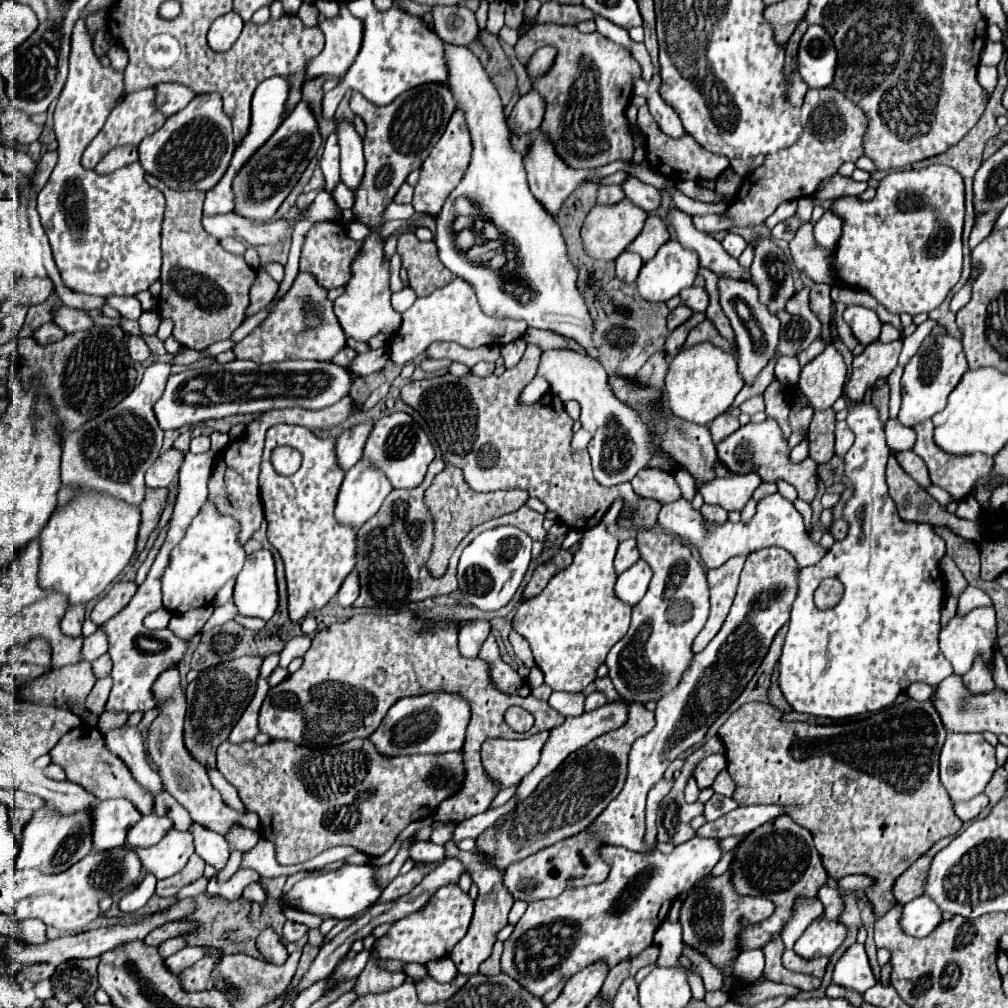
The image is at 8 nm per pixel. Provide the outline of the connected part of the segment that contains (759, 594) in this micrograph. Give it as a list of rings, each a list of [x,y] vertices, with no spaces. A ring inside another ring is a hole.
[[[767,547],[747,555],[737,587],[737,597],[721,631],[701,653],[695,655],[691,671],[683,675],[679,687],[671,695],[665,695],[657,701],[655,727],[647,735],[637,739],[631,747],[629,773],[621,793],[587,827],[587,833],[591,833],[605,845],[623,845],[627,849],[639,851],[639,847],[643,845],[645,799],[649,789],[663,777],[673,759],[703,741],[707,729],[721,715],[719,709],[727,711],[727,707],[747,687],[749,679],[761,665],[775,633],[789,619],[791,603],[795,599],[797,571],[799,565],[795,563],[793,555],[781,547]]]

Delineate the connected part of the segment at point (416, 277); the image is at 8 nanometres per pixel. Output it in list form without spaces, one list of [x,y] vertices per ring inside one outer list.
[[[401,233],[397,237],[397,253],[401,255],[401,265],[411,277],[411,289],[417,297],[427,297],[455,279],[455,275],[439,263],[433,241],[423,243],[413,233]]]

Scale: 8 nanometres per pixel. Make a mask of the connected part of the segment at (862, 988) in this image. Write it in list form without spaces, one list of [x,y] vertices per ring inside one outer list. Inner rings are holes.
[[[853,943],[835,963],[833,969],[833,983],[857,991],[857,993],[865,993],[869,987],[875,985],[875,977],[871,973],[869,961],[867,961],[867,953],[863,949],[861,943]]]

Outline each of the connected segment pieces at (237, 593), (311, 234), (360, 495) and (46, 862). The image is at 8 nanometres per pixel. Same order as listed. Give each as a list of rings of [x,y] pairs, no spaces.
[[[261,549],[245,559],[243,571],[235,581],[233,603],[245,617],[271,619],[277,609],[277,583],[269,551]]]
[[[341,221],[315,223],[305,235],[305,241],[303,241],[303,247],[301,247],[299,269],[313,273],[323,283],[323,287],[327,287],[327,289],[341,287],[353,277],[351,263],[357,257],[357,253],[361,251],[361,247],[363,247],[363,241],[353,241],[347,235],[347,229]]]
[[[361,459],[345,473],[335,503],[335,519],[343,525],[359,529],[379,511],[391,489],[391,483],[375,471],[375,467]]]
[[[43,807],[43,811],[33,813],[31,821],[23,829],[23,839],[15,867],[39,869],[45,875],[59,873],[75,865],[91,849],[91,823],[87,823],[87,811],[79,811],[79,815],[59,815],[51,807]]]

